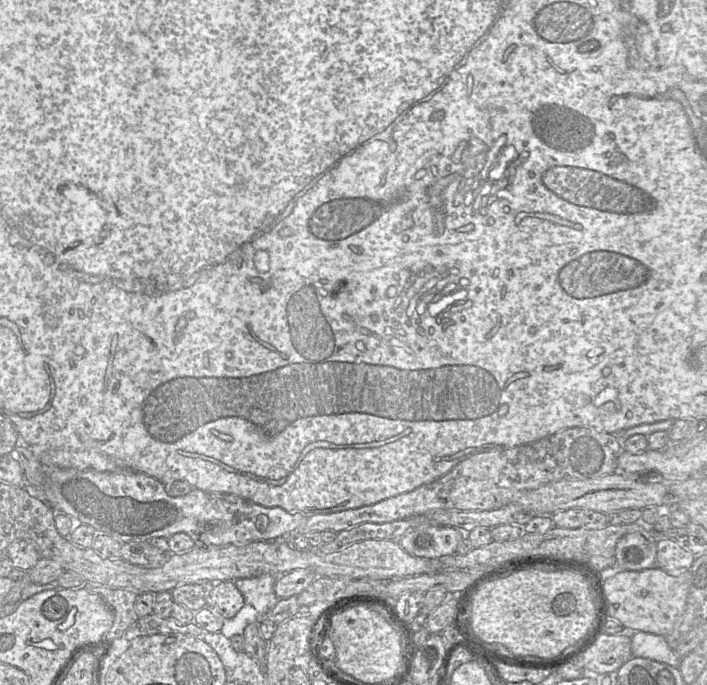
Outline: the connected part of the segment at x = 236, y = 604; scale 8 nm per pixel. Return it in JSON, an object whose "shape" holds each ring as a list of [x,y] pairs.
{"shape":[[[223,581],[214,584],[206,606],[224,619],[233,618],[245,604],[245,598],[234,581]]]}

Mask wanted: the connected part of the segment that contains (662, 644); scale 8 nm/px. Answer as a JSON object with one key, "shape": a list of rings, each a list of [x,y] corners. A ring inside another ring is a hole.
{"shape":[[[626,629],[625,633],[621,634],[631,636],[633,657],[647,658],[673,667],[679,666],[681,659],[668,646],[664,636],[642,631],[627,631]]]}

